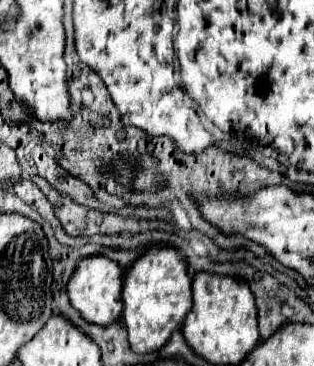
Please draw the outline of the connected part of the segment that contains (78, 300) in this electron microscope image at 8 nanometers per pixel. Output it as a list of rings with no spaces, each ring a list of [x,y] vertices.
[[[90,255],[88,259],[82,259],[66,285],[72,307],[76,307],[88,323],[110,325],[118,321],[122,313],[122,299],[120,299],[122,275],[124,271],[120,269],[120,265],[104,255]]]

